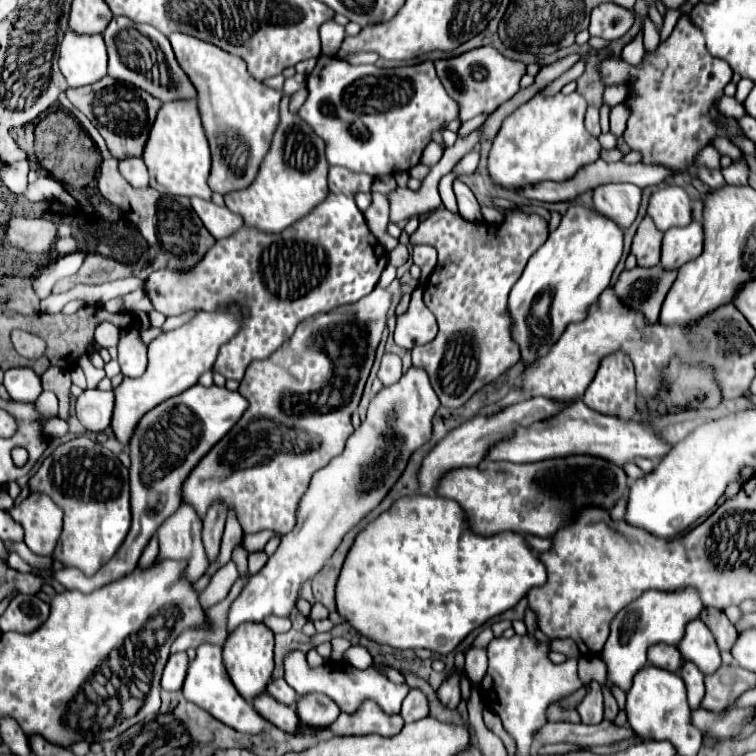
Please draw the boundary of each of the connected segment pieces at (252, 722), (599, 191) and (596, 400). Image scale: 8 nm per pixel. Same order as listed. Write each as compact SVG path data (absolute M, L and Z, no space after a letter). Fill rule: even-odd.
M205 642L197 648L197 656L195 656L195 660L189 662L187 678L185 678L181 692L189 702L201 706L209 714L213 714L213 718L217 718L219 722L225 722L227 726L231 726L237 732L259 734L259 732L265 732L267 728L273 728L269 722L265 722L265 718L261 718L257 714L257 710L249 702L245 702L241 698L241 694L237 694L233 682L229 682L229 676L223 666L223 646L221 644Z
M603 184L593 192L593 208L615 220L619 226L629 228L637 216L641 202L641 188L633 184Z
M613 352L601 360L601 366L583 394L583 402L597 412L633 418L635 416L635 370L629 354Z

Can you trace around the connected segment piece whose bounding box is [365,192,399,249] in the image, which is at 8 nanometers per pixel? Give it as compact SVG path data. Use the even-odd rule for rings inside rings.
M373 194L371 206L365 212L365 220L370 232L385 249L394 249L399 240L387 232L389 224L389 198L385 194Z

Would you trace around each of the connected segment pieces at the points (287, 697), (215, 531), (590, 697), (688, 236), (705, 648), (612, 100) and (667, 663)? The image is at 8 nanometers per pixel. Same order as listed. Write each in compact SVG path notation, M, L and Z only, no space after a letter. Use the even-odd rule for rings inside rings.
M271 680L269 682L269 694L273 694L273 698L277 702L291 706L291 708L297 704L297 698L299 698L299 694L291 686L287 686L285 680Z
M213 504L203 520L203 544L209 562L213 564L219 558L219 548L221 548L221 536L223 536L223 526L225 526L225 506Z
M601 688L589 690L585 698L579 702L577 712L581 714L583 724L595 725L603 720L603 694Z
M691 222L689 226L675 226L665 232L661 246L661 264L669 270L677 270L689 260L697 258L703 250L703 224Z
M697 620L697 668L703 674L713 674L721 666L721 650L713 638L713 632Z
M620 84L609 86L605 89L603 95L603 104L615 106L621 104L631 94L629 84Z
M657 644L657 646L649 648L649 664L665 668L669 672L679 672L683 666L683 656L677 650L677 646Z

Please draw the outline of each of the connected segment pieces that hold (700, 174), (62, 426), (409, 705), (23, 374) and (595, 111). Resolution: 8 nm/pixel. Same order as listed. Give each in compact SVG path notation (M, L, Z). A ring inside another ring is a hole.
M699 168L697 170L697 178L703 180L705 184L709 184L713 190L719 190L721 186L725 186L725 178L719 170L707 170L707 168Z
M53 418L53 420L49 420L49 422L45 424L45 432L47 432L49 436L65 436L65 434L69 432L69 426L67 426L67 422L61 420L61 418Z
M413 690L407 694L403 702L403 712L401 712L405 723L412 723L427 716L427 700L421 692Z
M11 368L3 380L9 396L21 402L35 402L41 394L41 378L31 368Z
M589 106L585 115L585 128L591 132L591 135L601 134L599 126L599 106Z

